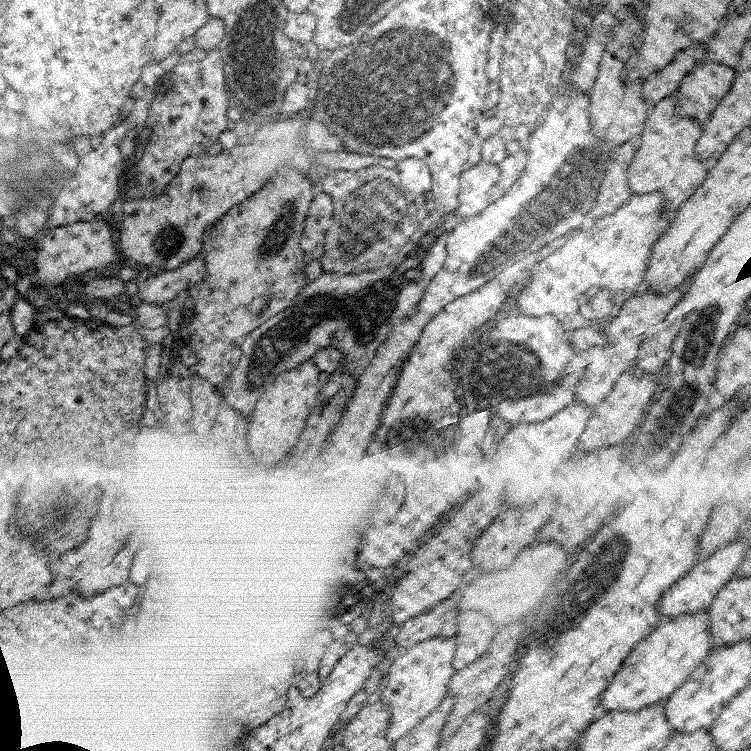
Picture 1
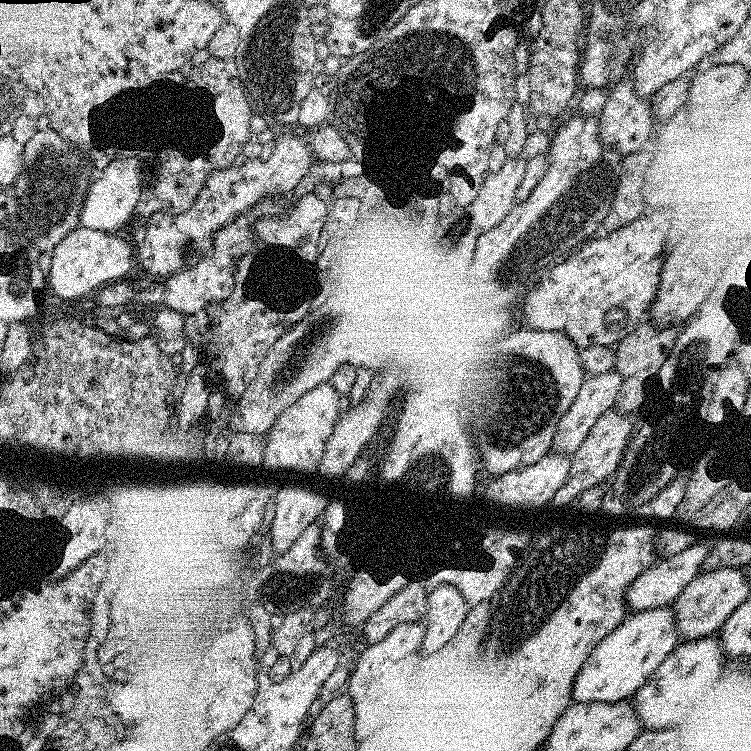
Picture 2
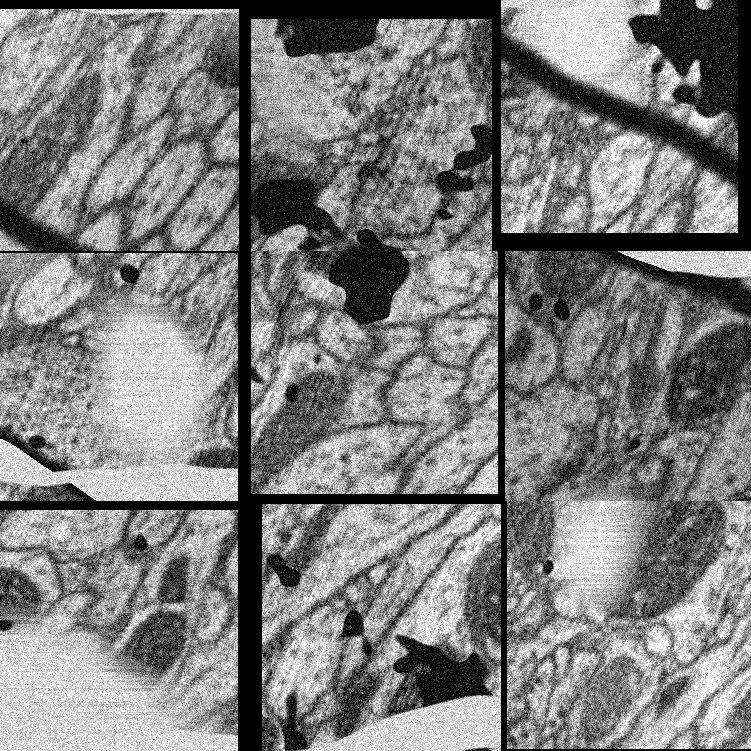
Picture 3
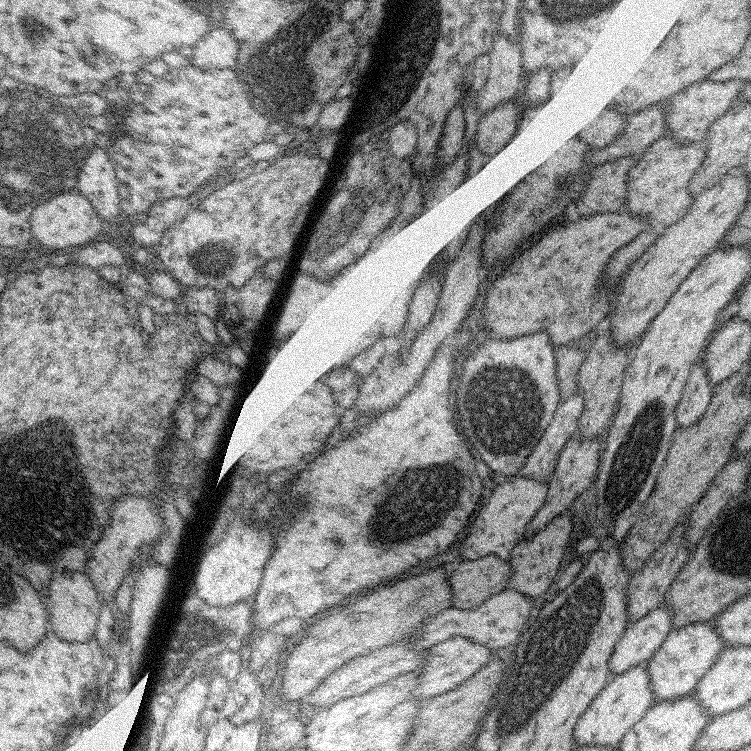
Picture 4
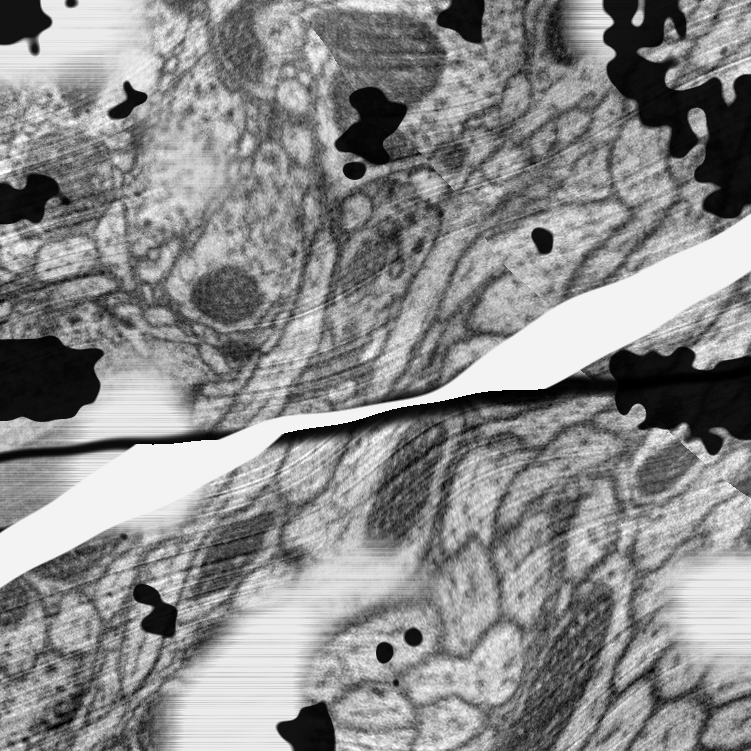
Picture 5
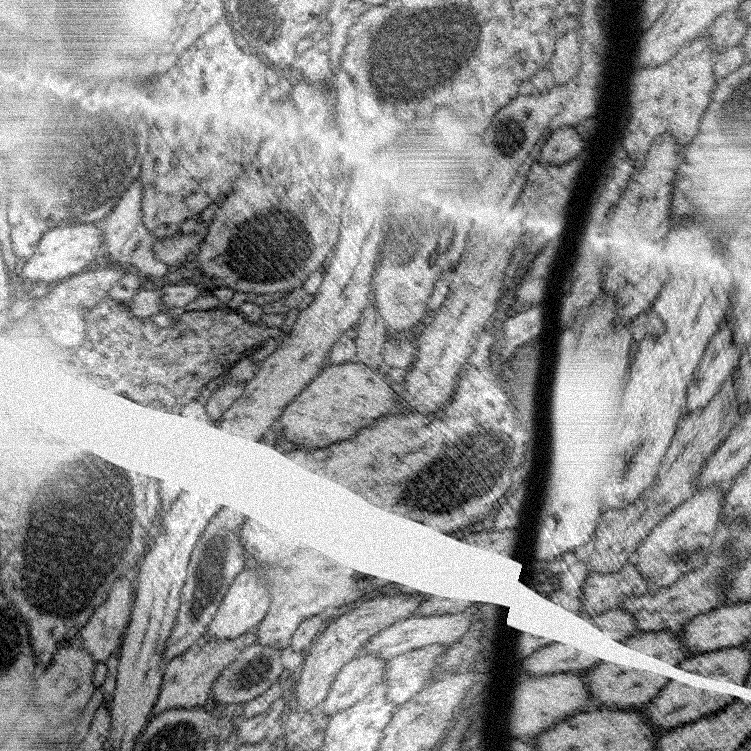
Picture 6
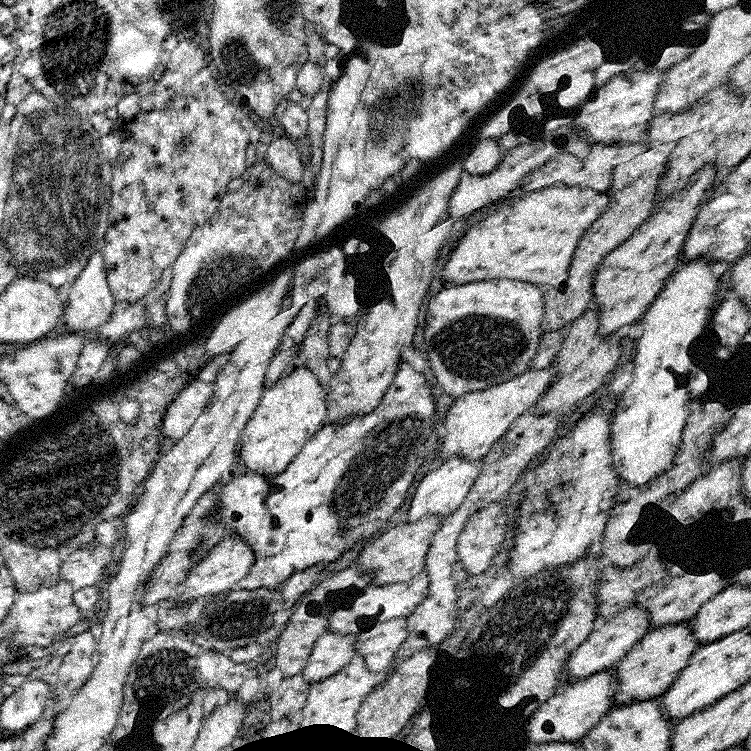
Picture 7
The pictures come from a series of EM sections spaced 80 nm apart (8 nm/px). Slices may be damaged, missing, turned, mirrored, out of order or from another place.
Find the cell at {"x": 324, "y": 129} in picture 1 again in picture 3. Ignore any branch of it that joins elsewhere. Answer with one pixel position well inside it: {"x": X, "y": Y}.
{"x": 567, "y": 601}

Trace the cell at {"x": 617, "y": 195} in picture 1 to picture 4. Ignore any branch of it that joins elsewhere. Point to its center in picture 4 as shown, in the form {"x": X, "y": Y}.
{"x": 607, "y": 192}

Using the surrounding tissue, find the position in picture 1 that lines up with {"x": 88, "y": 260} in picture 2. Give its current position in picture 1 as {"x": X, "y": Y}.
{"x": 65, "y": 256}

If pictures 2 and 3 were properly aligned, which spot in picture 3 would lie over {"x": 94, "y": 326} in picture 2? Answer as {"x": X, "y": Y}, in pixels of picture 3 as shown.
{"x": 68, "y": 345}

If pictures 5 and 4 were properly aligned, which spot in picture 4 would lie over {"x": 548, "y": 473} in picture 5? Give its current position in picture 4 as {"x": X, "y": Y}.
{"x": 547, "y": 512}

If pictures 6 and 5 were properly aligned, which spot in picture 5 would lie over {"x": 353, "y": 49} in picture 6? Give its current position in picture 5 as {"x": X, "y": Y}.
{"x": 329, "y": 89}

